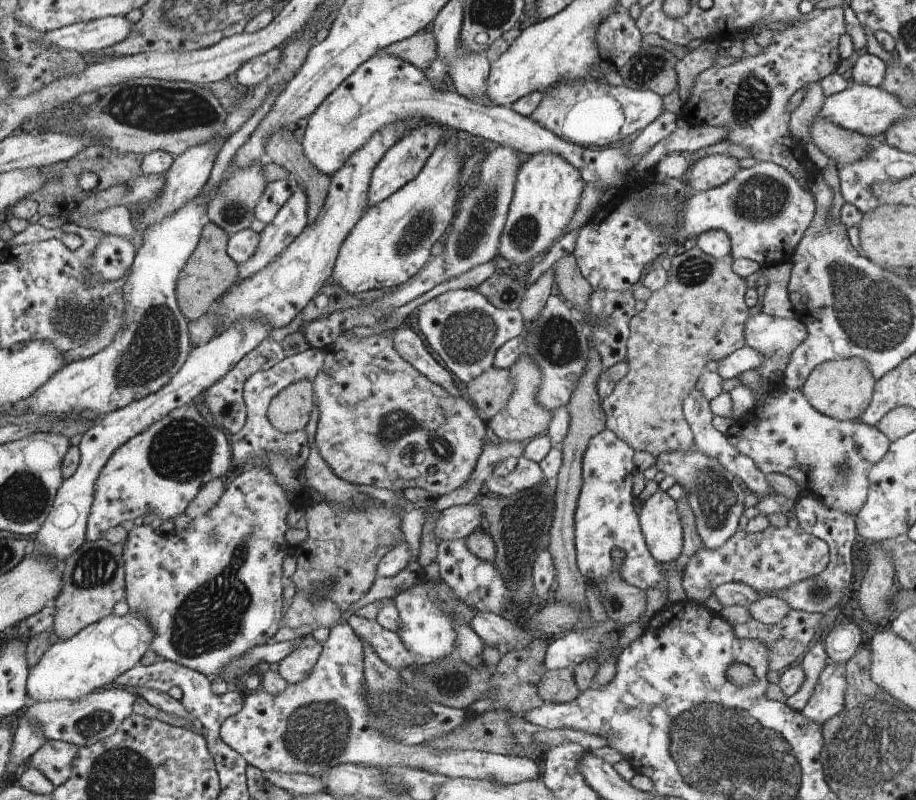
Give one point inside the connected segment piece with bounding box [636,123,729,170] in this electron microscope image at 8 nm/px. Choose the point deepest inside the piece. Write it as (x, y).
(691, 139)

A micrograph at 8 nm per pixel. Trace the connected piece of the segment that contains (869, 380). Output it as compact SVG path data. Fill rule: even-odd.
M850 357L824 361L807 376L800 387L806 400L818 412L841 421L859 420L874 394L875 378L868 363L862 358Z

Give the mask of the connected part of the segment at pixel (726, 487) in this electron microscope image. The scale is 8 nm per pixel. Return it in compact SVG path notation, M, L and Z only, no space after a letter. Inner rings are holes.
M694 442L694 446L692 446L692 449L690 449L689 451L670 451L670 452L659 454L659 456L657 457L656 465L659 470L662 470L662 472L664 472L665 476L672 476L672 478L676 479L676 482L679 485L683 486L685 490L685 494L687 495L686 499L689 501L689 505L691 506L693 515L695 516L696 530L700 535L704 547L710 547L711 549L718 548L723 542L726 542L738 530L738 524L740 524L738 520L740 520L740 516L742 516L743 512L745 511L744 497L747 493L746 488L740 482L740 480L737 479L726 467L722 466L720 462L718 462L716 459L713 459L712 457L707 457L706 454L704 454L700 449L698 449L695 446L695 442Z

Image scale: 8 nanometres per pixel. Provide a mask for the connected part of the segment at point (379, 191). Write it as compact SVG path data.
M427 123L412 129L410 134L401 138L384 157L376 165L372 171L369 191L368 204L370 208L378 204L382 199L388 198L394 194L399 188L408 184L426 164L428 157L433 154L435 146L439 143L439 139L443 134L443 128L438 124Z

